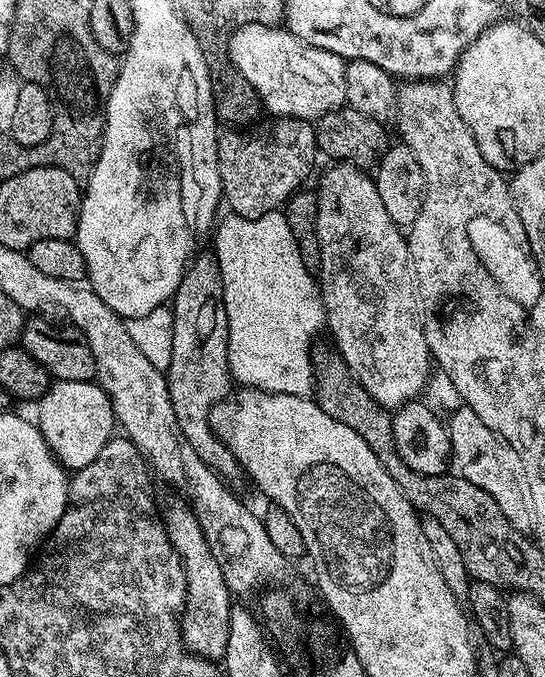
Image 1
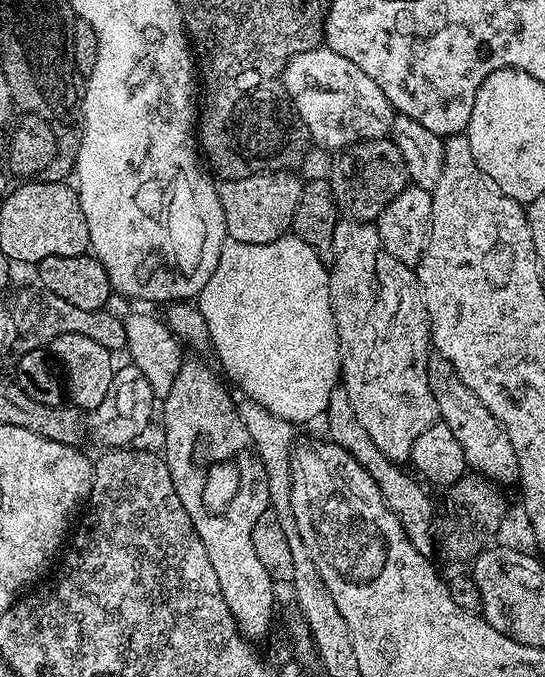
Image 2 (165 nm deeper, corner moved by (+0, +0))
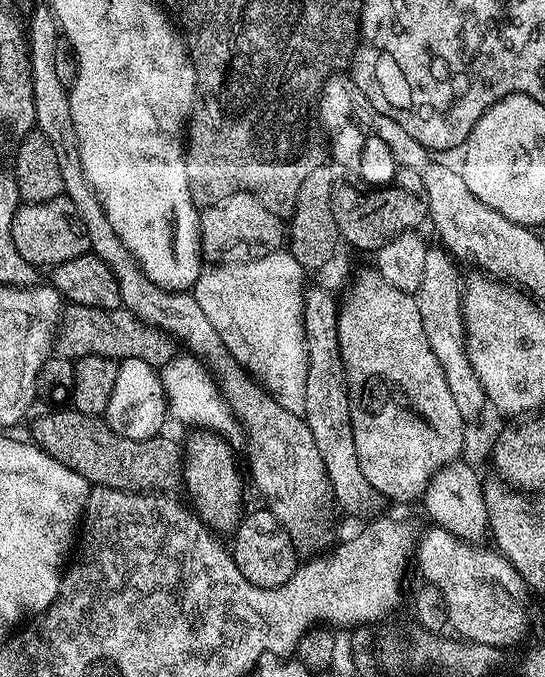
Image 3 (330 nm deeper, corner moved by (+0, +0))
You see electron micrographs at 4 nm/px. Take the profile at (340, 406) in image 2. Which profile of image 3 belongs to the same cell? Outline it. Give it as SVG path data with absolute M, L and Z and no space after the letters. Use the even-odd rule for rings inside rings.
M316 288L307 293L304 304L304 336L308 339L308 374L306 376L306 410L303 418L310 426L310 434L314 434L314 442L318 446L318 454L322 454L322 462L326 466L326 474L330 478L332 493L336 496L336 503L352 516L372 518L385 507L386 501L378 490L366 482L366 474L362 474L362 466L356 457L354 446L350 443L349 436L352 430L350 418L350 398L348 397L348 379L342 362L342 350L338 342L338 311L337 297L332 297L324 288Z

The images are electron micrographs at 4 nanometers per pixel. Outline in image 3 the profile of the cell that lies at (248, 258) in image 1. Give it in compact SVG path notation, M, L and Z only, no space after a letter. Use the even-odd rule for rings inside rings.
M268 250L256 254L253 260L241 264L220 264L217 268L205 267L191 294L202 306L206 318L218 330L218 338L230 354L266 391L286 410L299 416L306 410L306 376L308 374L308 339L304 336L304 304L306 269L287 250Z

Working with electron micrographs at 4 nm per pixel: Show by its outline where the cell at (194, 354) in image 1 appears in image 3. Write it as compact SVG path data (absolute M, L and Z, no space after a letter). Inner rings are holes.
M196 430L192 437L188 440L188 448L186 444L186 455L182 460L182 473L184 472L184 484L188 487L188 496L191 507L194 509L200 521L206 525L213 533L228 532L235 533L236 527L239 526L244 508L244 480L246 484L246 476L236 465L236 456L232 453L232 448L220 436L215 436L216 432L212 430Z

